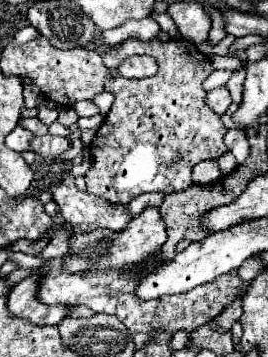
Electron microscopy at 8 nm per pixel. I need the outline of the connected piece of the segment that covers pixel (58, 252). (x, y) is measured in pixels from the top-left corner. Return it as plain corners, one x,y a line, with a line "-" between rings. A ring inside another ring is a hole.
58,230
54,234
54,238
48,242
48,246
42,250
42,258
64,258
70,254
70,246
68,246
68,240
70,240
72,232
70,230

